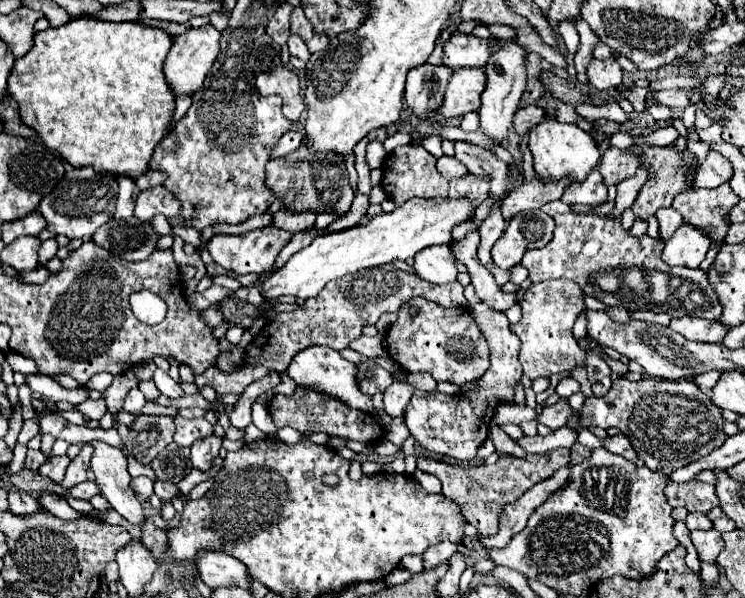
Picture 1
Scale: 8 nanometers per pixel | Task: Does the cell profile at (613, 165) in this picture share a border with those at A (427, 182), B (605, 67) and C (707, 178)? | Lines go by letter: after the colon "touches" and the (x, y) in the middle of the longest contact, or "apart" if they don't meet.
A: apart
B: apart
C: apart

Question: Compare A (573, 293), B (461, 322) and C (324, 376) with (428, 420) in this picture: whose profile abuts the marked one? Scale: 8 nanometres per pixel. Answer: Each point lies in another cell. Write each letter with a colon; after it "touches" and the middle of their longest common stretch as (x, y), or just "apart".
A: touches (519, 348)
B: touches (484, 338)
C: apart

